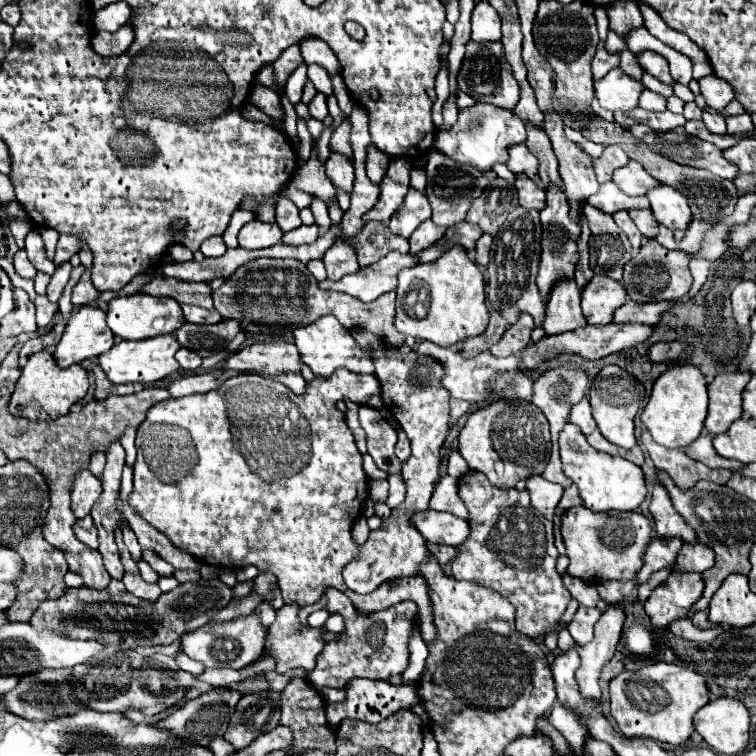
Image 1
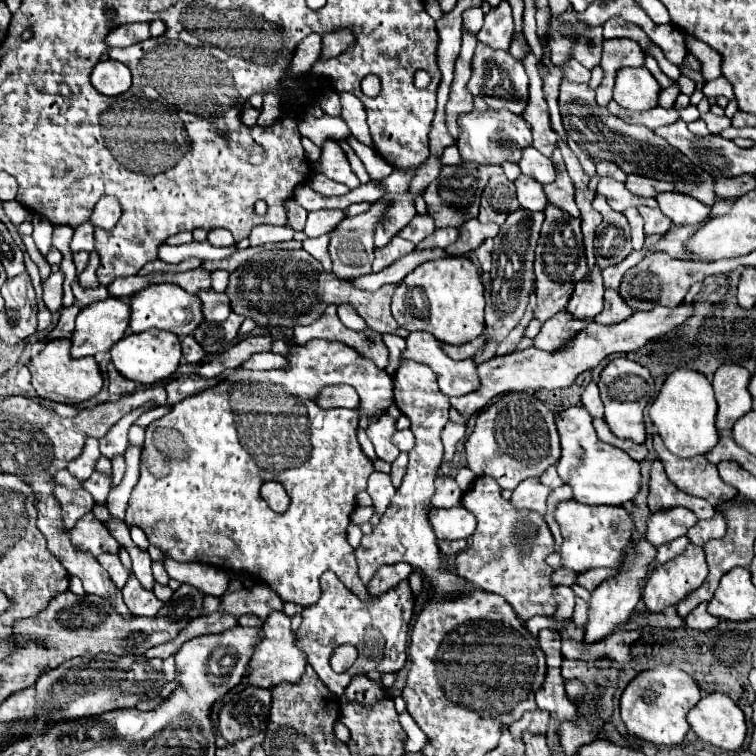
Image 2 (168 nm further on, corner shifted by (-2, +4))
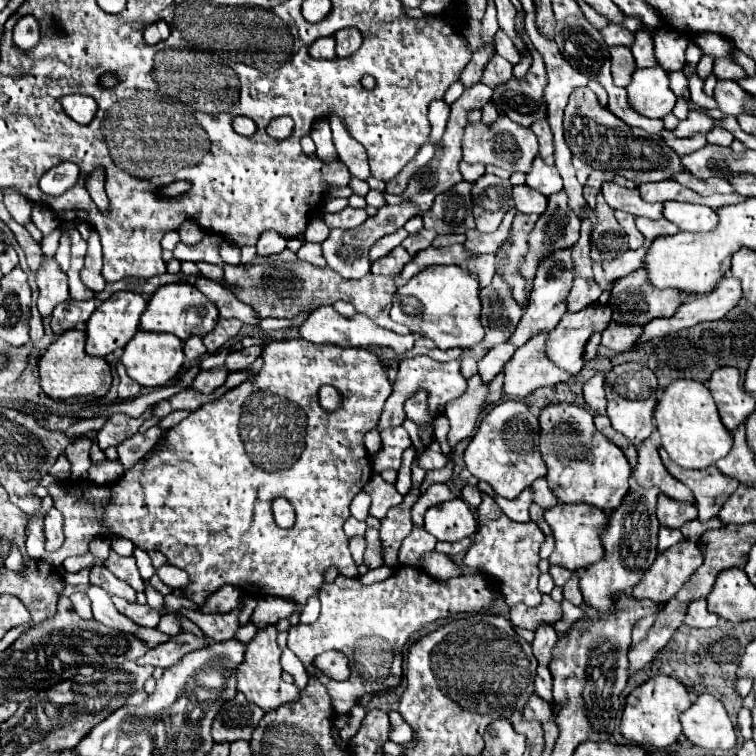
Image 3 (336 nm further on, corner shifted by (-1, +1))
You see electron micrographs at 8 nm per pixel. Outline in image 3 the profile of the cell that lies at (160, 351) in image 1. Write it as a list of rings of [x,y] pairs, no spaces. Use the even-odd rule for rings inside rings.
[[[139,330],[131,340],[129,344],[123,348],[123,356],[121,356],[121,364],[125,366],[127,374],[141,386],[147,386],[147,388],[157,388],[157,386],[167,386],[171,384],[181,366],[183,366],[183,346],[181,346],[181,340],[173,334],[157,334],[157,332],[145,332],[145,330]]]

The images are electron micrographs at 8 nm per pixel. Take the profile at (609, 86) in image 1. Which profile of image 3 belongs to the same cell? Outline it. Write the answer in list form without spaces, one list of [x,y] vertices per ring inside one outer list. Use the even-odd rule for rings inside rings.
[[[659,66],[637,68],[625,90],[631,108],[647,118],[667,116],[677,100],[677,96],[669,90],[667,72]]]

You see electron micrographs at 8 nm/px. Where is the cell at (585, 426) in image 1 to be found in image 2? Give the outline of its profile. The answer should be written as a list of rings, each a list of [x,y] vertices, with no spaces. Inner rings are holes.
[[[592,381],[588,383],[588,387],[582,393],[582,405],[588,409],[588,413],[592,417],[602,417],[604,415],[604,405],[600,401],[600,393],[598,393],[598,385]]]

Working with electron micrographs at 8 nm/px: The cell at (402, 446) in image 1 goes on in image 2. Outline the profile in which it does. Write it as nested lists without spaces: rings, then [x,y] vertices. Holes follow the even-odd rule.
[[[404,429],[404,431],[396,431],[392,435],[392,443],[400,449],[400,451],[410,451],[414,447],[414,435],[410,429]]]

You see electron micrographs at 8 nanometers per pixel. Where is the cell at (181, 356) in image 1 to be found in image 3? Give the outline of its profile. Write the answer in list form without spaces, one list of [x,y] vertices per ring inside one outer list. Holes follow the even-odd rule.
[[[191,336],[189,340],[185,340],[185,356],[189,358],[189,360],[197,360],[197,358],[201,358],[203,354],[205,354],[205,346],[203,346],[203,340],[201,340],[201,336]]]

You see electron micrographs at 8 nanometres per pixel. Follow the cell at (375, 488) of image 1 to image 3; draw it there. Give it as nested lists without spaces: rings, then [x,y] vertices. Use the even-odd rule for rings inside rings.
[[[373,474],[371,480],[369,480],[369,484],[363,490],[369,492],[371,498],[373,498],[369,514],[373,518],[377,518],[377,520],[383,520],[385,514],[389,512],[389,508],[401,504],[401,500],[403,500],[403,496],[395,490],[395,486],[389,484],[389,482],[385,482],[379,474]]]

